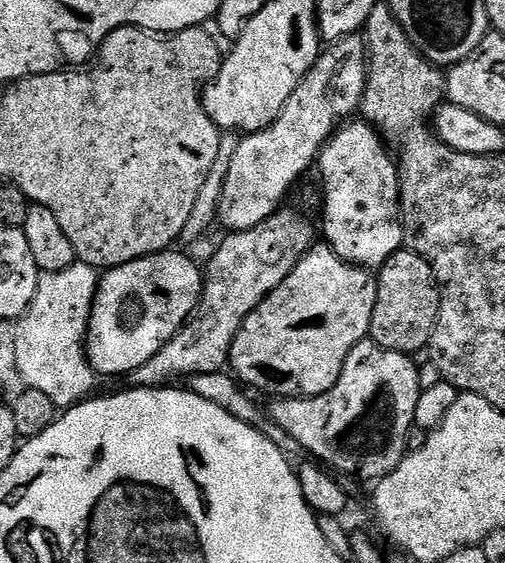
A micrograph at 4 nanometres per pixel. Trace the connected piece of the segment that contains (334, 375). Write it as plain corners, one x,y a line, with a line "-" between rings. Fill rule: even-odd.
328,245
308,251
283,285
276,287
243,321
229,354
232,374
246,388
266,391
269,397
306,399
327,393
339,381
351,349
368,336
376,296
377,276
372,270
343,261

